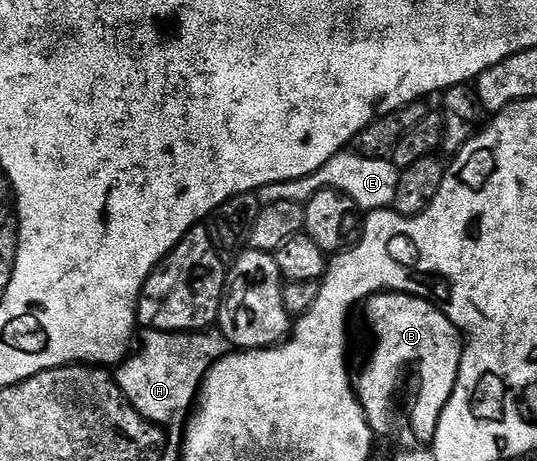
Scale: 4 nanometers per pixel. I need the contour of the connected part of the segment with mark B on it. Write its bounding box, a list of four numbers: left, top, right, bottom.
[355,292,465,444]

